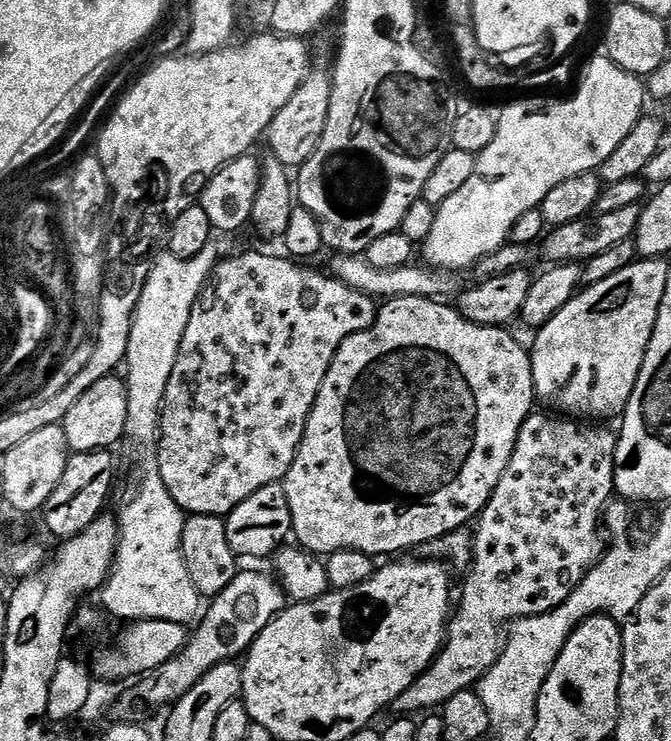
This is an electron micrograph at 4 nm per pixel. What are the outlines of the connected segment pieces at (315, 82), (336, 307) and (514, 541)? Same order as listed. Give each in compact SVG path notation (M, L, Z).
M309 71L308 77L298 86L294 98L278 110L274 122L270 122L266 133L267 151L278 158L289 170L299 169L314 154L318 142L322 138L322 130L326 130L326 118L330 110L330 94L332 93L332 77L327 71Z
M244 252L233 260L221 259L208 277L208 282L204 285L194 310L190 310L190 322L186 322L186 334L182 334L182 346L178 346L178 362L174 362L174 374L170 374L170 382L166 386L164 406L160 413L158 441L160 477L166 490L170 490L170 498L178 502L178 506L185 514L193 516L210 514L226 518L238 505L246 502L250 494L262 490L262 486L283 481L298 454L308 416L318 398L318 390L322 390L322 378L326 378L326 370L330 370L330 362L334 362L334 354L338 354L346 338L366 330L376 321L378 304L373 297L346 286L331 274L323 276L322 273L308 268L312 266L305 266L295 259L280 256L267 256L264 252Z
M536 410L526 418L526 422L522 422L522 426L518 430L518 442L514 446L514 454L494 490L494 494L486 502L486 506L480 511L480 515L475 521L474 529L476 528L476 532L474 531L472 536L472 562L467 569L467 572L469 572L468 577L464 580L464 589L461 592L459 589L458 592L458 603L455 605L454 615L450 620L444 647L441 648L440 655L433 660L432 665L392 703L390 706L391 711L420 712L419 714L424 714L429 710L440 710L443 709L446 702L450 702L450 698L454 698L454 694L462 694L475 689L482 677L492 669L494 662L498 662L498 658L504 649L506 629L522 618L530 618L538 614L550 614L550 610L562 606L562 602L566 602L566 598L570 598L570 594L574 594L574 590L582 582L582 578L586 578L589 570L603 556L606 547L606 540L602 535L604 510L613 499L616 490L614 458L616 457L617 433L613 429L612 432L608 429L611 427L601 426L596 422L581 422L579 419L565 418L560 414L548 415L552 416L543 416L540 410Z

